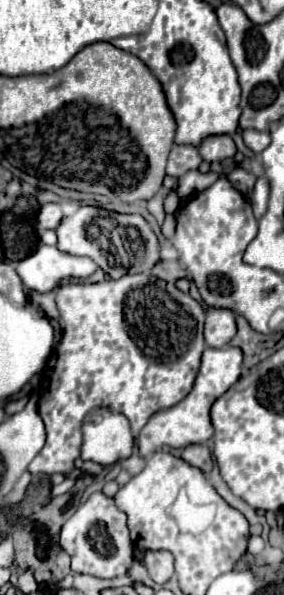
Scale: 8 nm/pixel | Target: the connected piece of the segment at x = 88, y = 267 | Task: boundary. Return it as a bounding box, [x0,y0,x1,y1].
[17,243,97,293]

